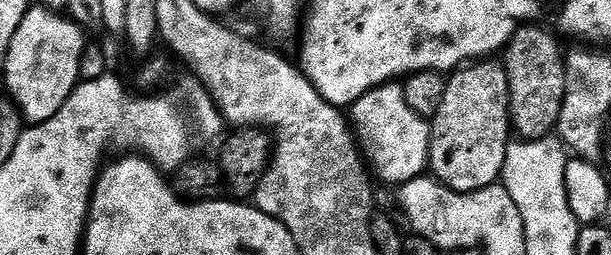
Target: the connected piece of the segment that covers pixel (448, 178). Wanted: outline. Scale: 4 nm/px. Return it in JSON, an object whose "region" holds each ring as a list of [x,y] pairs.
{"region":[[[488,57],[483,61],[472,61],[451,72],[446,85],[446,97],[431,120],[432,149],[430,171],[440,182],[448,184],[456,191],[483,191],[491,187],[504,174],[506,153],[510,150],[510,85],[503,62]]]}

